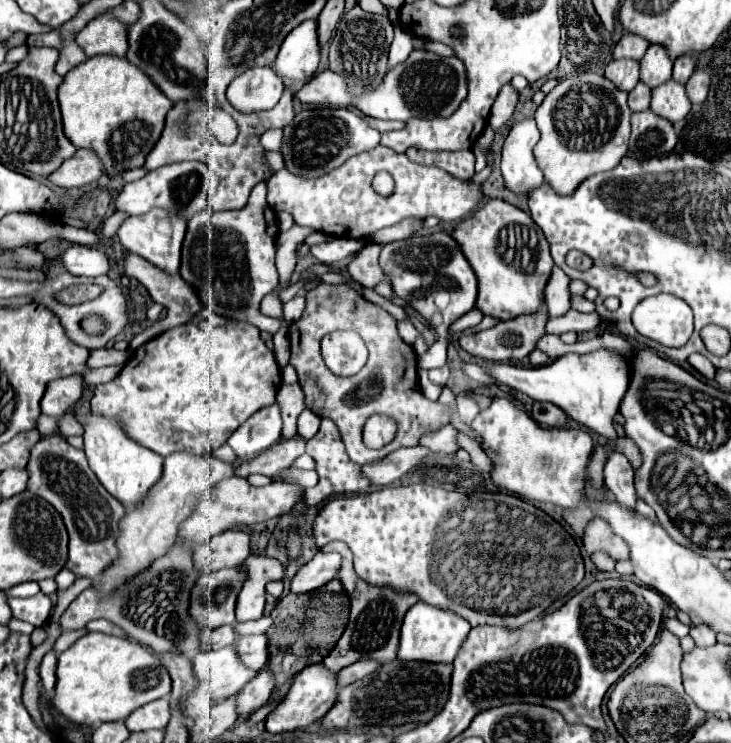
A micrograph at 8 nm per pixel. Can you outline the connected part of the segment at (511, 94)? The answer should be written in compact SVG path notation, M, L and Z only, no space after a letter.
M510 82L500 90L498 98L494 100L492 112L490 112L490 124L494 130L504 126L512 118L516 104L518 104L518 96L520 96L520 92Z

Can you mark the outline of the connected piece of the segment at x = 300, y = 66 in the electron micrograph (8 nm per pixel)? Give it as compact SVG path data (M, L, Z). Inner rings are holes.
M316 20L296 26L280 46L280 52L272 64L272 70L284 82L308 82L320 60L316 44Z

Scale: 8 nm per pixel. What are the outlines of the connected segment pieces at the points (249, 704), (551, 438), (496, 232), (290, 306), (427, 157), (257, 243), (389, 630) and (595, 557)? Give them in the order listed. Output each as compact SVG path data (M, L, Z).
M260 670L238 696L240 714L252 714L260 706L264 706L270 700L272 690L274 690L274 674L270 670Z
M510 394L506 396L494 396L490 406L484 408L474 422L470 424L474 428L474 432L478 432L484 440L482 448L486 450L486 454L492 458L494 462L494 482L526 500L536 500L536 502L544 502L544 504L552 504L556 508L578 508L580 506L580 498L576 498L576 490L580 490L580 486L584 486L584 470L586 470L586 462L588 456L592 452L592 438L588 432L584 430L548 430L548 428L540 428L530 416L528 412L518 406L514 402L514 398Z
M488 200L472 218L460 222L452 236L460 242L464 256L476 270L480 282L476 308L498 320L534 314L534 308L540 308L554 260L544 232L530 214L504 200Z
M294 296L292 300L288 300L286 302L286 306L284 306L284 314L286 314L286 320L288 322L296 322L296 320L300 320L302 318L302 312L304 312L304 308L306 308L306 298L304 296Z
M408 148L406 154L414 162L440 166L442 170L448 170L450 174L456 174L456 178L472 178L475 174L476 159L472 150L428 152L428 150L418 150L418 148Z
M260 182L252 188L252 194L244 208L234 212L204 212L188 222L184 238L184 258L180 264L180 276L196 290L206 308L210 308L222 318L230 318L234 322L248 322L264 332L276 332L280 328L278 320L260 312L262 298L278 286L278 270L274 266L278 226L277 220L273 220L274 216L274 211L266 202L266 182Z
M330 542L322 550L328 552L340 552L342 554L342 568L340 568L340 580L344 582L344 588L350 594L350 622L338 640L338 644L332 648L332 652L322 660L324 666L332 672L340 672L342 668L358 662L360 658L376 658L380 662L388 662L396 658L398 652L398 640L400 640L400 626L404 620L404 614L418 602L416 594L400 592L390 586L374 586L364 582L360 576L356 576L352 566L352 550L344 542Z
M594 552L590 558L592 558L592 562L594 562L600 570L606 570L606 572L612 572L612 570L614 570L614 560L612 560L606 552Z

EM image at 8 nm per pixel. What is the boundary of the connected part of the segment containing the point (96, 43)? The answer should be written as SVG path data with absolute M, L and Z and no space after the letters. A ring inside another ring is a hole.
M106 12L90 20L78 34L76 42L84 48L86 56L114 54L124 56L128 50L128 26L114 14Z

